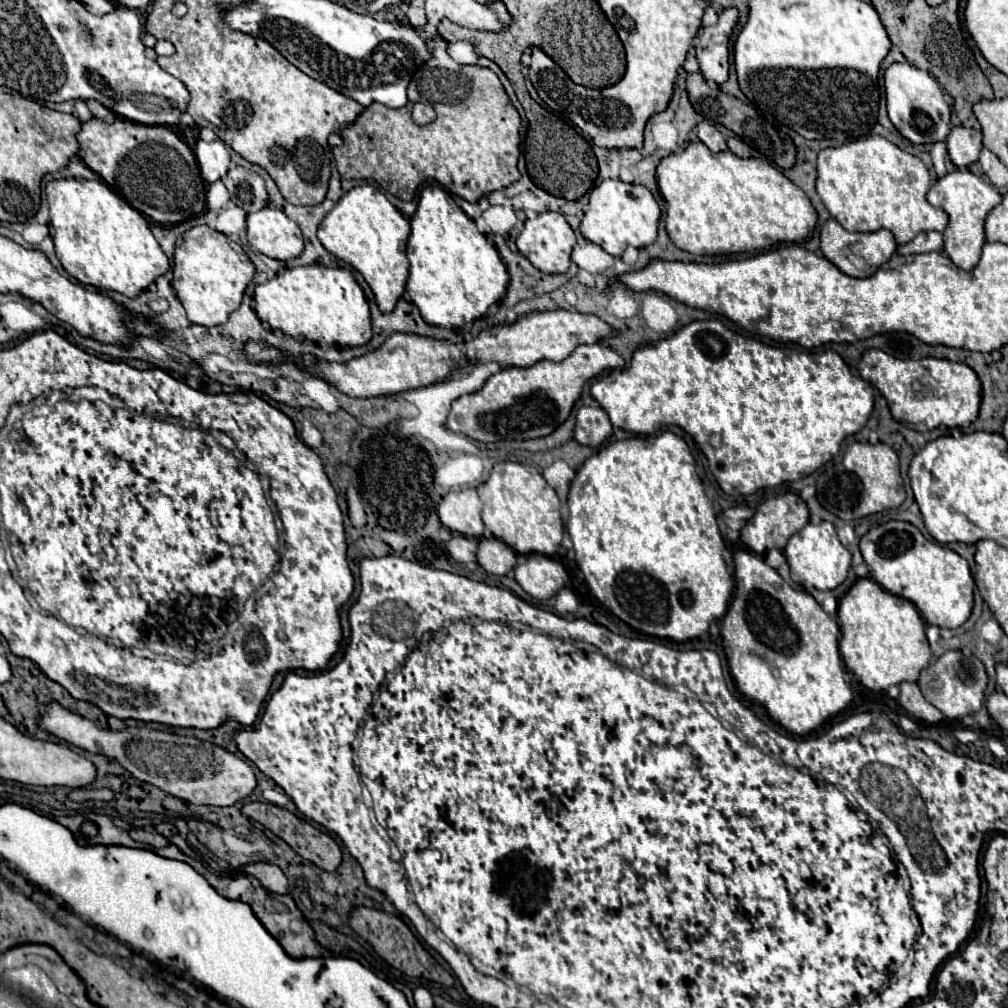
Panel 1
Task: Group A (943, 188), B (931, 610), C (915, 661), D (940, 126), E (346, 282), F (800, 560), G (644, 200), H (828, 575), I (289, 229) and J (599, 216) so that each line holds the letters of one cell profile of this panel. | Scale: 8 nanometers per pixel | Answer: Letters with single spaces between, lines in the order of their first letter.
A
B
C
D
E
F H
G J
I

